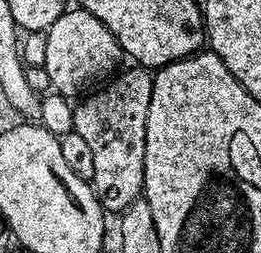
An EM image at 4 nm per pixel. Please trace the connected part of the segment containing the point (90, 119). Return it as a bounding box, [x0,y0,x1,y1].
[71,67,153,215]

